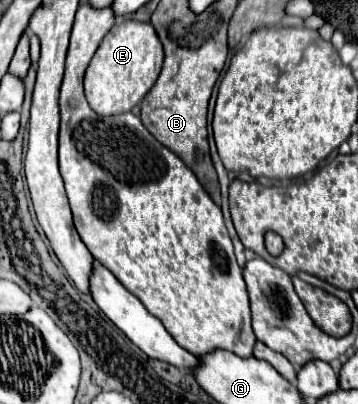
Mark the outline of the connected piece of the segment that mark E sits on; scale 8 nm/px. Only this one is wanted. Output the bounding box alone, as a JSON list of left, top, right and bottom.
[83,19,163,115]

